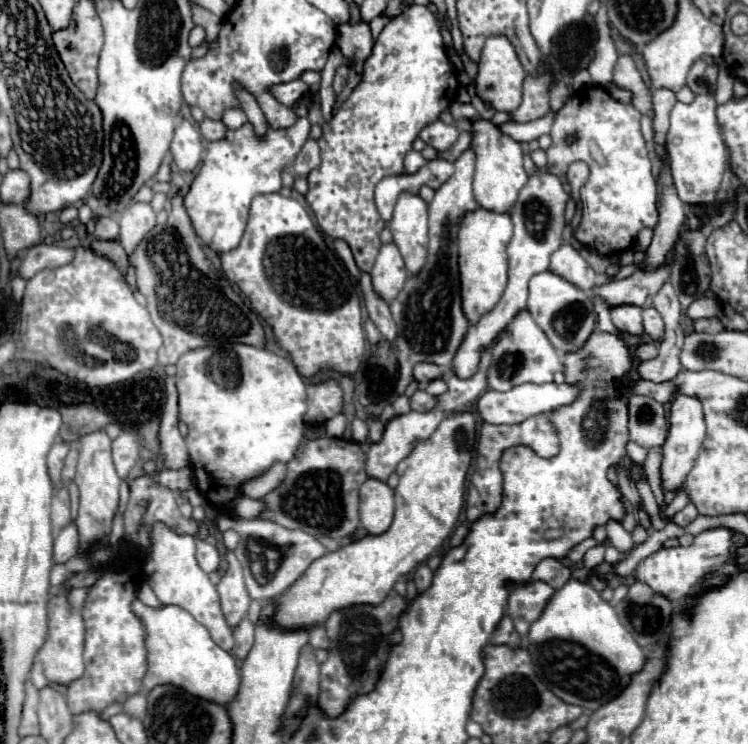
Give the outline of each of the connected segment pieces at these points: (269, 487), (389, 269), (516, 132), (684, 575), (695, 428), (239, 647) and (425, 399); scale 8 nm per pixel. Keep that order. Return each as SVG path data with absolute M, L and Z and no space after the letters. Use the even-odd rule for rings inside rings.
M274 464L268 472L264 472L262 476L254 478L254 480L248 480L244 486L242 486L242 494L248 496L248 498L264 498L266 494L270 494L276 486L282 484L286 476L286 464Z
M384 244L380 248L380 254L374 262L370 278L372 278L374 292L388 304L402 290L402 286L408 278L408 272L406 272L404 260L394 244Z
M548 112L546 116L538 118L538 120L532 120L532 122L526 122L526 124L516 124L516 122L504 122L500 124L500 132L508 134L510 138L514 138L516 142L530 142L530 140L536 140L538 136L542 134L548 134L550 132L550 126L556 118L556 112Z
M726 528L706 530L694 538L690 546L678 546L678 548L660 548L652 556L644 558L636 566L636 580L652 586L658 594L666 596L670 602L678 602L686 596L690 596L696 590L696 584L702 582L708 574L720 570L730 558L732 558L732 532Z
M678 396L672 402L670 408L670 428L668 428L668 436L666 442L662 446L662 464L660 464L660 478L662 478L662 490L678 490L682 488L682 484L686 482L688 472L692 470L696 458L698 458L698 450L704 442L706 436L706 424L704 424L704 414L702 414L702 406L696 398L688 398L688 396Z
M244 618L244 620L236 626L236 630L234 630L234 640L236 640L236 644L234 644L232 654L234 654L238 660L244 660L244 658L248 656L252 644L254 644L254 628L256 628L256 626L254 626L248 618Z
M418 390L418 392L410 398L410 406L412 406L412 410L416 410L416 412L428 412L428 410L432 410L432 408L436 406L436 398L430 396L430 394L424 392L424 390Z

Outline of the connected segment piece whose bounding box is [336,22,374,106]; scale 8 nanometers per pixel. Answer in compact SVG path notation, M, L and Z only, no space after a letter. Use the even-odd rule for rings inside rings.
M364 22L358 24L340 24L338 26L338 38L336 38L336 46L340 48L340 52L344 54L344 58L354 60L354 66L350 68L350 78L348 78L348 86L342 90L342 94L338 94L336 104L340 106L350 92L358 86L360 82L360 74L362 74L362 66L364 66L364 58L368 58L368 54L372 52L372 34L370 34L370 26Z

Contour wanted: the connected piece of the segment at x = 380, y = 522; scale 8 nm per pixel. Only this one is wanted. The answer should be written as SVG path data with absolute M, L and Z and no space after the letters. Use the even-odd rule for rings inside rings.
M368 478L360 488L360 524L368 534L382 534L394 518L394 490L378 480Z

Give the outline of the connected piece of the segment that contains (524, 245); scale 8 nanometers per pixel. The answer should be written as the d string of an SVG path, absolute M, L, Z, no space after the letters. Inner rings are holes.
M536 170L534 174L528 176L528 182L520 190L520 196L510 210L512 224L514 224L514 236L508 244L508 286L504 290L502 300L496 304L492 312L488 312L476 326L470 326L460 350L456 352L456 358L452 362L456 374L460 378L470 378L476 372L480 354L486 346L492 344L496 334L508 326L508 322L514 320L514 316L526 308L526 298L528 298L528 282L534 274L540 274L548 270L550 256L554 250L560 248L562 244L562 230L564 230L564 208L568 202L568 192L564 190L562 182L544 170Z

